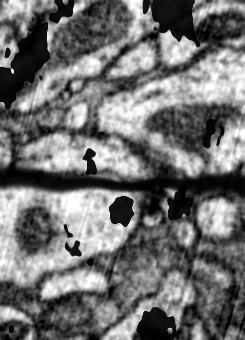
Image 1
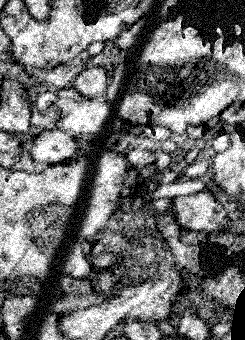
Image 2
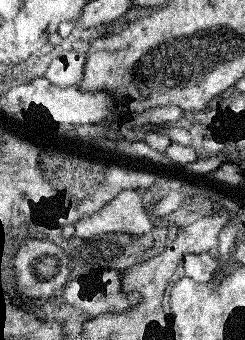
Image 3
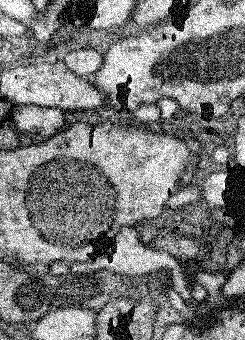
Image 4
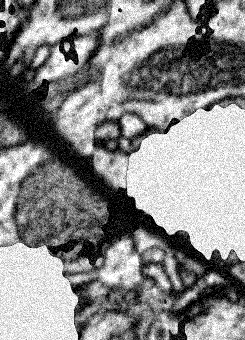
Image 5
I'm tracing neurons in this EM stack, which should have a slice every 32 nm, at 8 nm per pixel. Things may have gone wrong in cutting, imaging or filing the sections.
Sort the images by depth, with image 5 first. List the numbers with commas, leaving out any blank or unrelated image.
5, 4, 3, 2, 1

